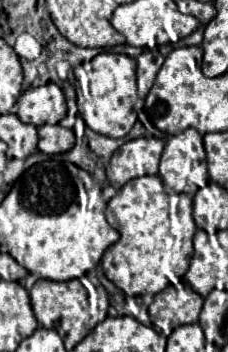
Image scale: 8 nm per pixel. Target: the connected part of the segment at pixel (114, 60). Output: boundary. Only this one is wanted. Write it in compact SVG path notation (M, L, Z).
M101 52L74 70L78 111L85 124L109 138L123 138L137 122L143 100L137 96L135 60L125 54Z

